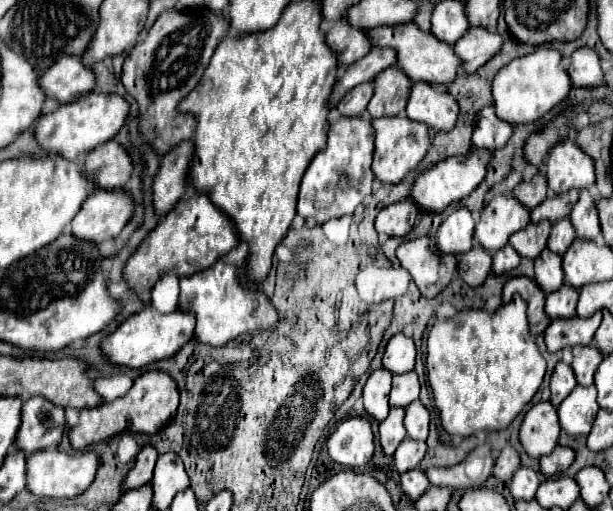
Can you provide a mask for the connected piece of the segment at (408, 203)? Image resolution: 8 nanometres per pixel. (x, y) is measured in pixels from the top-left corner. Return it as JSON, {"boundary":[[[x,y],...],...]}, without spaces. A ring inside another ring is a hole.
{"boundary":[[[406,198],[402,202],[382,208],[376,216],[374,226],[380,236],[406,236],[412,230],[418,214],[418,206],[410,198]]]}

